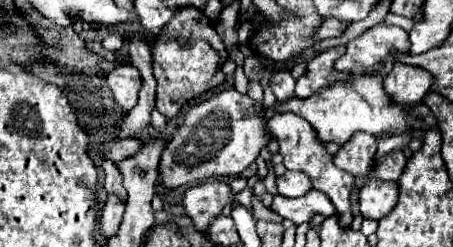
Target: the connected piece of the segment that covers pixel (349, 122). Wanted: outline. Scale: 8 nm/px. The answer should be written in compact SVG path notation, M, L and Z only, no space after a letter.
M376 67L364 73L350 73L350 79L346 83L336 81L334 85L320 89L308 99L292 97L288 99L288 103L274 103L272 113L292 111L304 117L316 131L318 141L324 145L330 141L336 145L344 145L358 131L366 131L374 137L390 137L392 133L404 133L408 129L432 127L432 111L426 105L414 105L414 107L396 105L390 99L390 95L384 91L382 83L384 83L384 77L378 75Z

